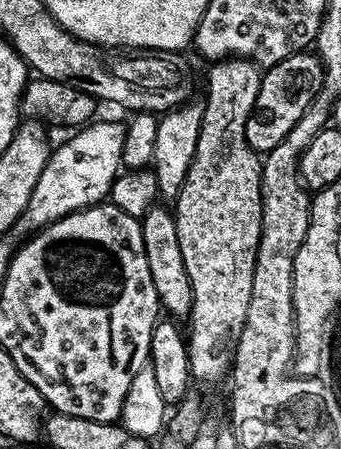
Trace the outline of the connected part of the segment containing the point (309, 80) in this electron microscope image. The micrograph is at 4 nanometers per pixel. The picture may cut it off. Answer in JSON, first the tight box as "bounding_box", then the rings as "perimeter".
{"bounding_box":[246,52,324,156],"perimeter":[[[312,52],[292,54],[286,60],[267,67],[260,80],[256,106],[250,112],[250,120],[246,120],[246,140],[250,148],[261,156],[278,148],[278,144],[286,140],[290,128],[298,124],[302,112],[310,108],[314,96],[320,91],[323,79],[324,67]]]}

